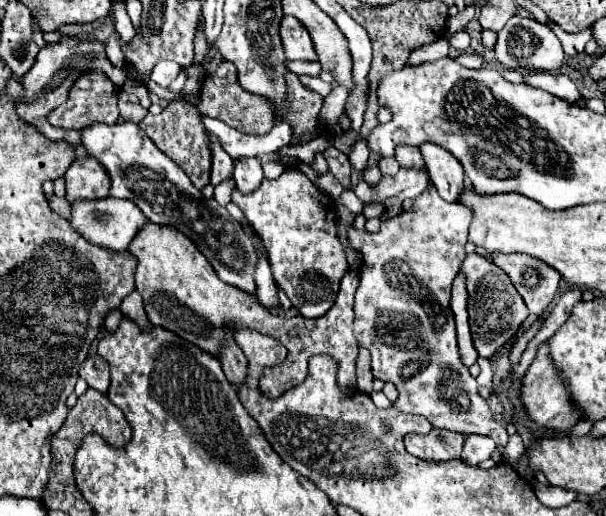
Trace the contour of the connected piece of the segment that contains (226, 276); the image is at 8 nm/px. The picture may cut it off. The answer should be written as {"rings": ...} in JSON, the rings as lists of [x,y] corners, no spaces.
{"rings":[[[123,122],[113,126],[89,126],[83,130],[83,146],[89,156],[97,158],[109,172],[109,196],[133,200],[151,222],[173,226],[191,238],[223,282],[245,292],[257,292],[253,274],[259,258],[251,236],[245,234],[241,222],[233,220],[223,206],[219,206],[213,198],[205,198],[201,190],[193,186],[189,176],[171,158],[167,158],[167,154],[163,154],[137,124]]]}

